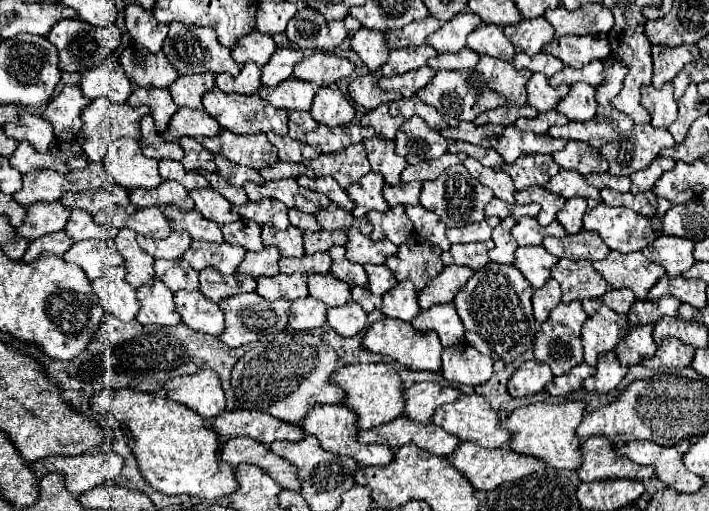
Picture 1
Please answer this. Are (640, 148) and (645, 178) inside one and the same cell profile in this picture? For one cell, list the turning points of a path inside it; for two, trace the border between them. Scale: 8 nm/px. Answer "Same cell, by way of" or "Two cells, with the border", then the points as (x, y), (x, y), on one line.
Two cells, with the border (630, 176), (632, 173), (648, 167), (659, 156)

